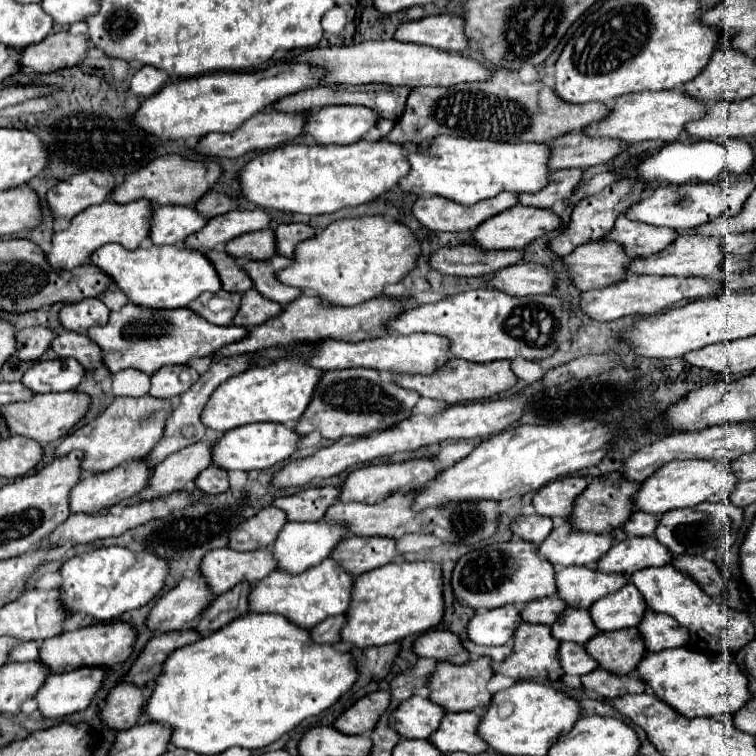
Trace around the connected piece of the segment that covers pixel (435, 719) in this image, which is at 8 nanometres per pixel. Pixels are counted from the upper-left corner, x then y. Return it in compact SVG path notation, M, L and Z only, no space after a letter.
M414 695L390 713L390 727L404 739L428 739L440 725L444 709L430 699Z

